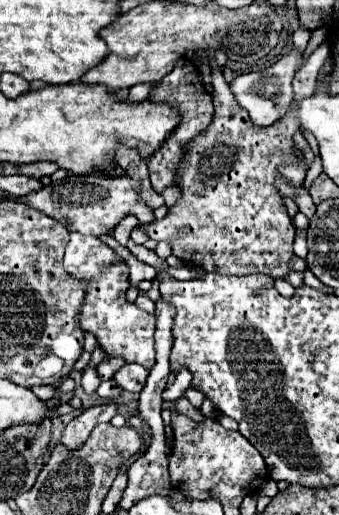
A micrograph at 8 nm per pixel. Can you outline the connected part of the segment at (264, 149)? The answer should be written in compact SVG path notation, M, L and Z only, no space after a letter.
M214 59L210 63L214 85L212 123L208 131L202 131L188 143L184 163L180 163L180 171L176 173L180 199L168 209L164 219L148 223L148 237L168 241L178 259L206 273L266 273L274 279L284 277L290 271L288 261L292 257L296 227L288 217L276 181L280 165L306 163L294 149L298 123L292 115L286 115L268 127L252 125L248 113L238 107Z

